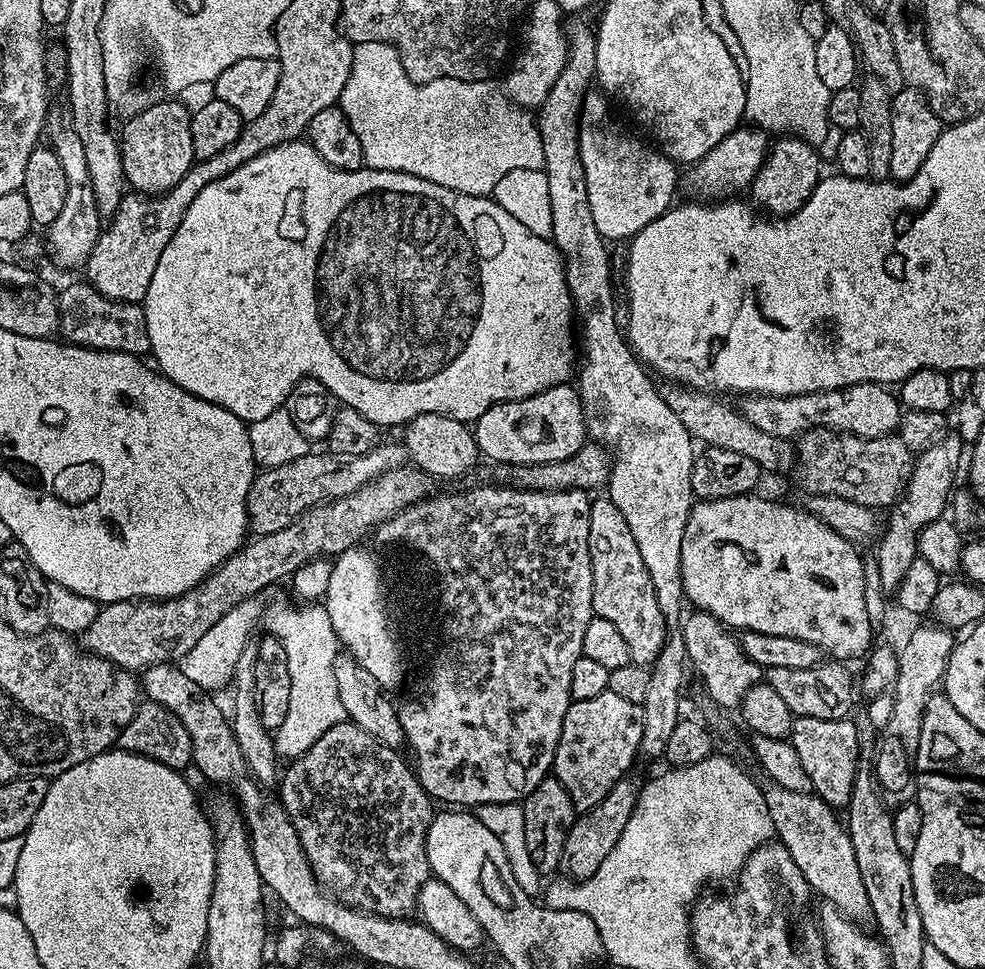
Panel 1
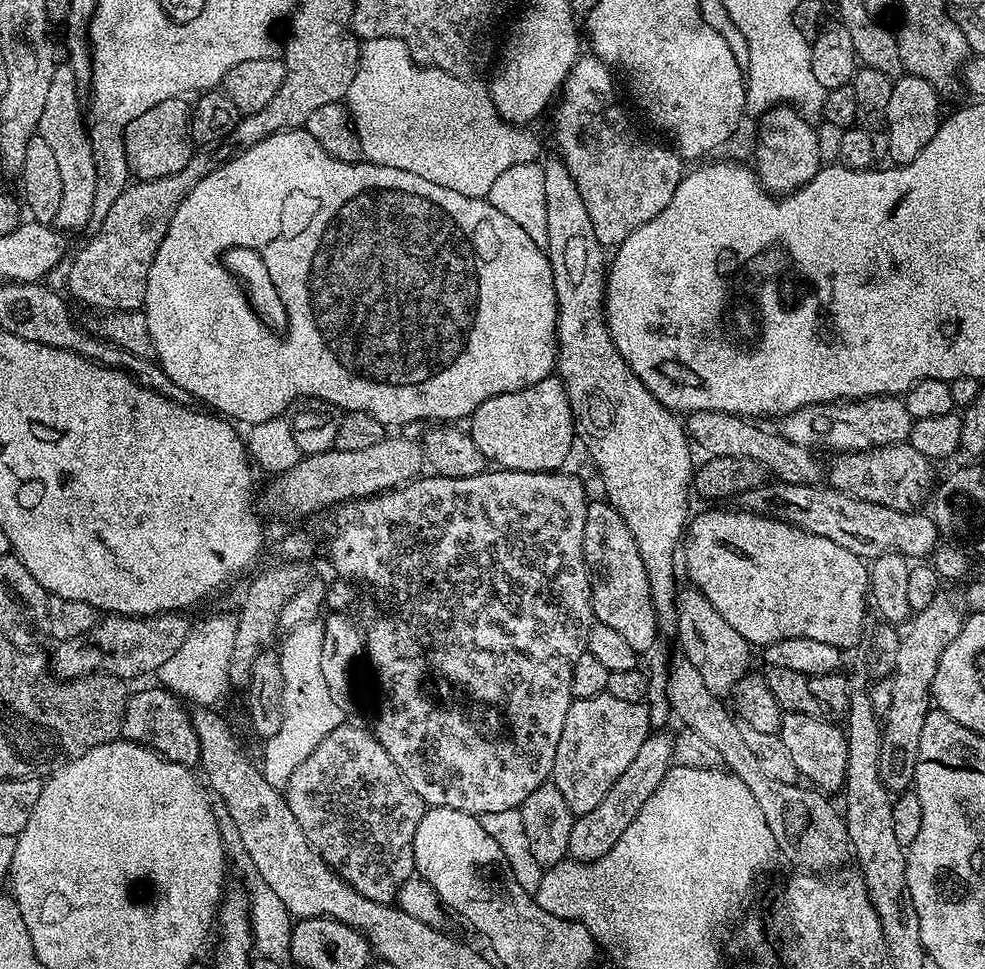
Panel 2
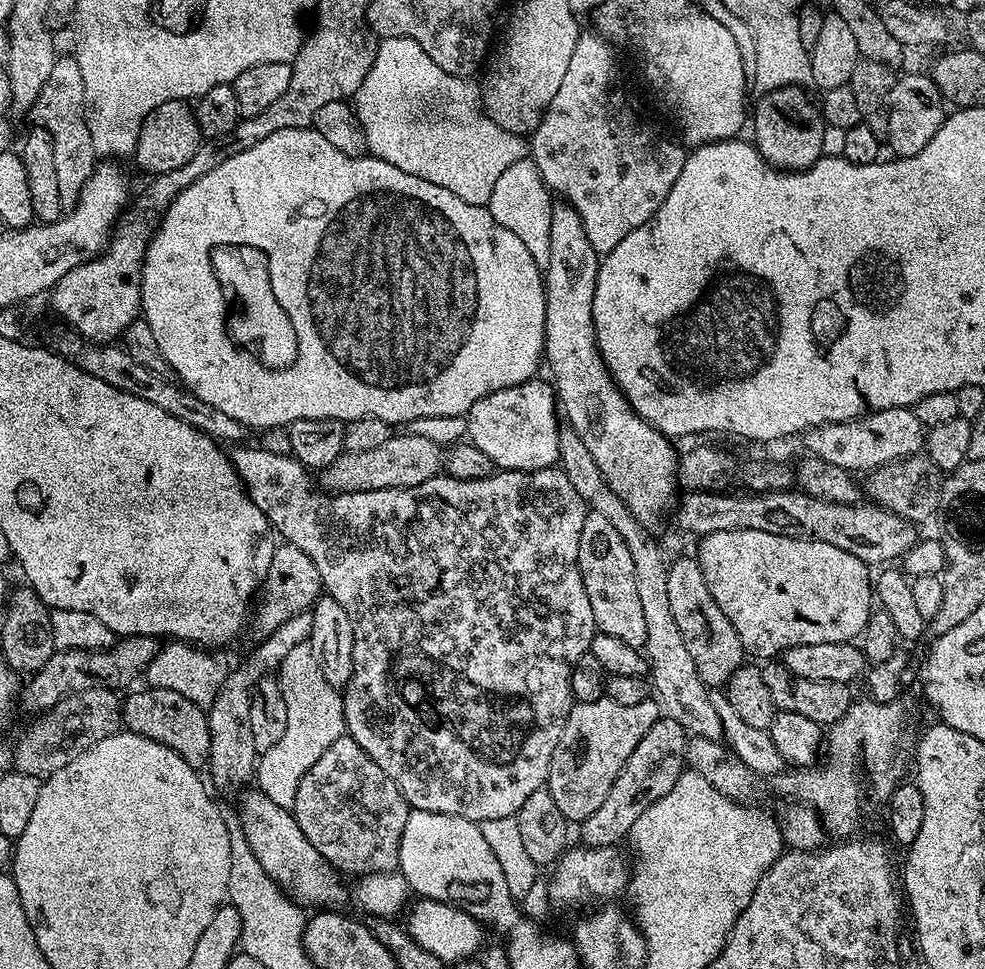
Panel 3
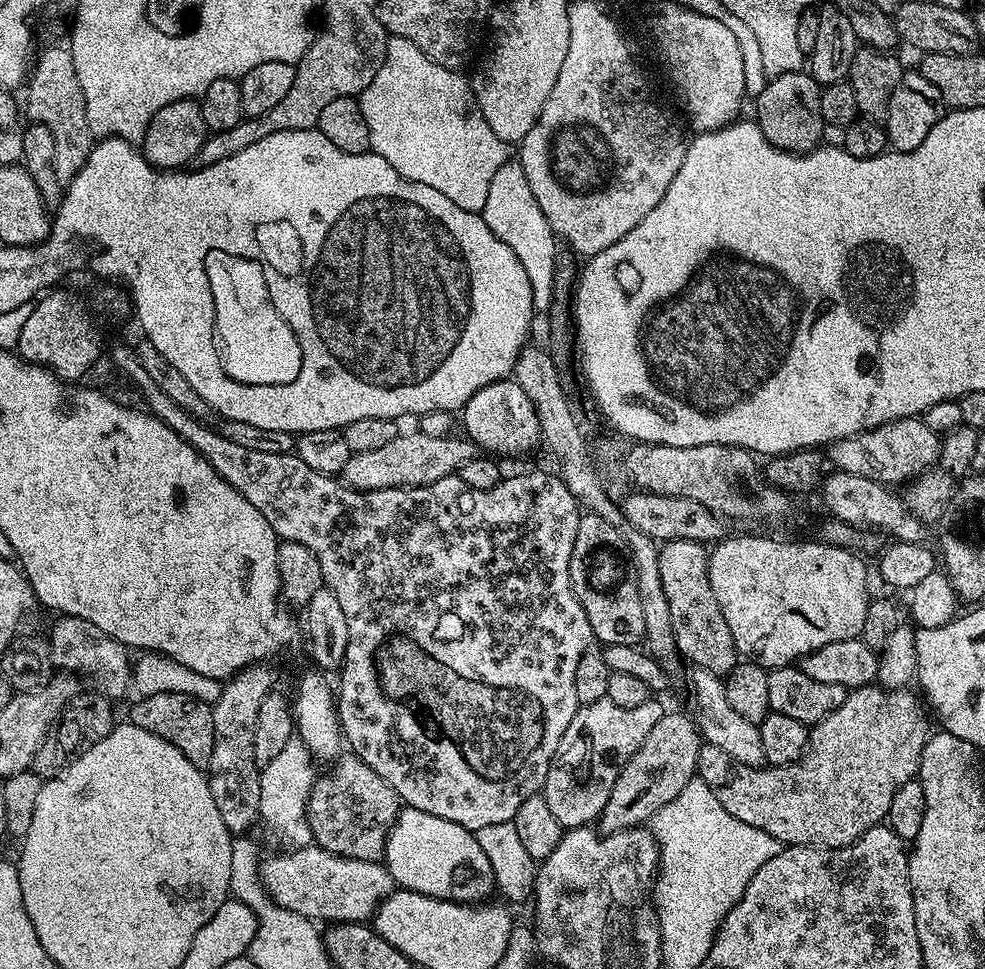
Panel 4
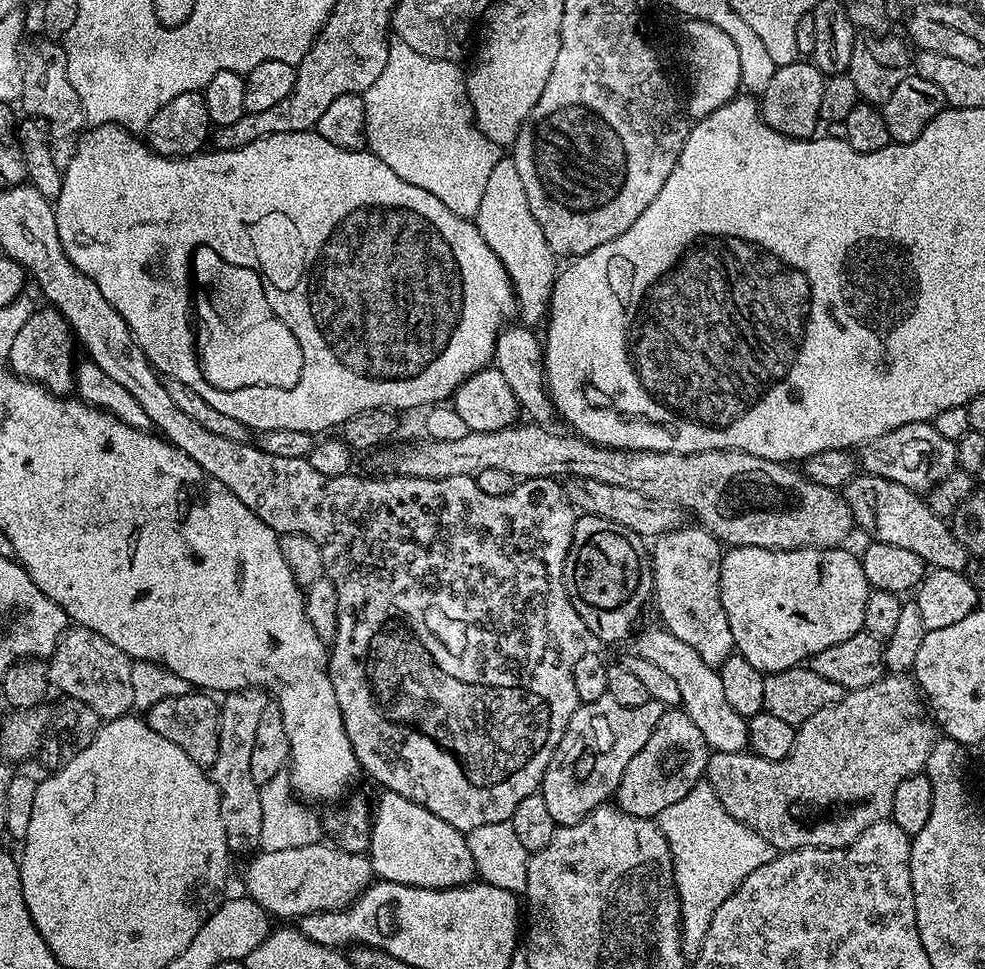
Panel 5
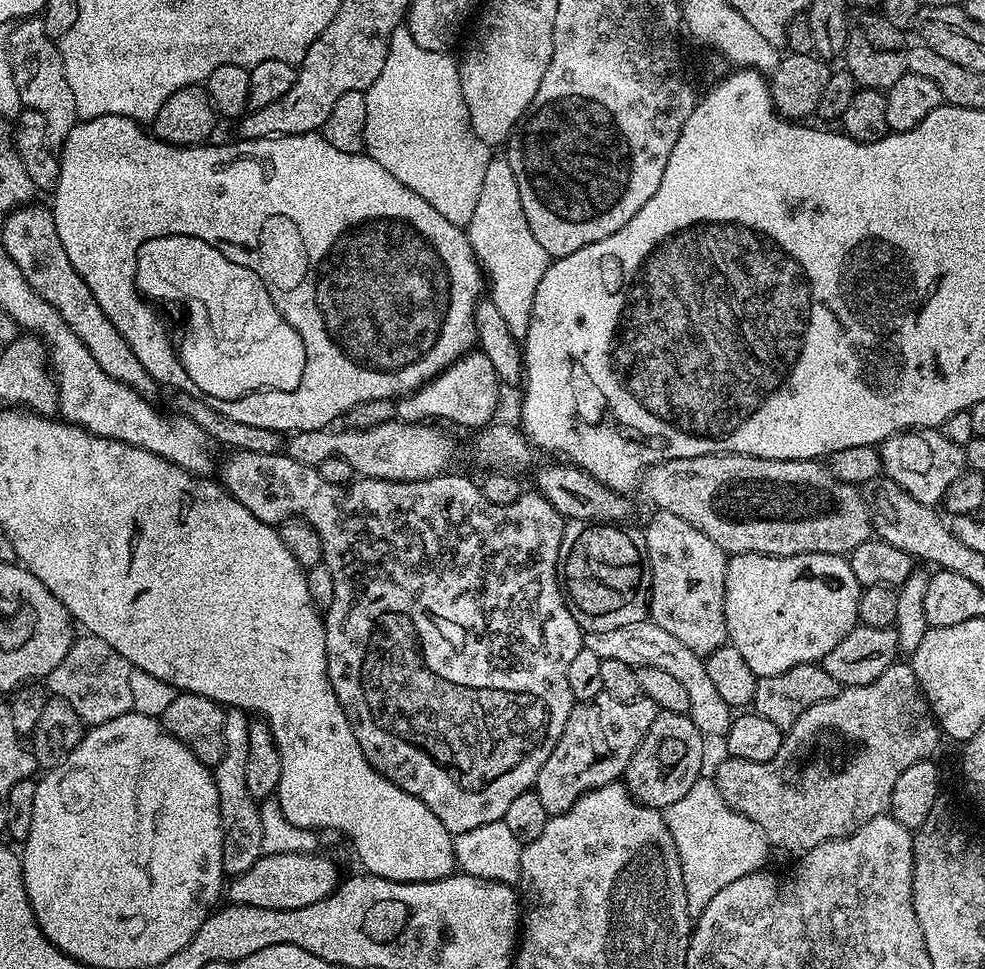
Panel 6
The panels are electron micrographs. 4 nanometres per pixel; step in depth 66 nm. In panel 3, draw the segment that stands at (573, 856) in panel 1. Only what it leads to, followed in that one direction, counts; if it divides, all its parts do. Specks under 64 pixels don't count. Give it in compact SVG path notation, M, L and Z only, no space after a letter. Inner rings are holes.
M661 715L654 726L646 730L642 742L634 746L634 754L630 754L626 766L622 766L618 778L614 778L614 786L610 786L610 794L606 794L602 806L598 806L598 810L594 810L590 818L579 821L579 843L586 848L619 845L619 840L623 841L634 822L638 822L642 810L646 810L646 806L654 806L654 802L658 802L658 798L662 798L662 794L666 794L670 786L674 786L674 782L678 782L680 775L686 771L684 747L689 739L689 733L684 731L681 724L674 722L674 718Z

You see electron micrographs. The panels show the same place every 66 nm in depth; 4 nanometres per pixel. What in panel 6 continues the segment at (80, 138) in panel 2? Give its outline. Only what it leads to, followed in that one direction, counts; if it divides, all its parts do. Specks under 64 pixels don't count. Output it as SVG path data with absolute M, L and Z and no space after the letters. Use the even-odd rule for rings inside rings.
M43 19L21 20L9 31L8 57L12 72L16 75L16 85L20 88L21 105L38 110L42 118L46 118L49 144L63 145L72 127L78 123L76 103L74 93L70 91L70 82L66 82L66 70L62 66L59 43L52 40L50 34L46 34Z

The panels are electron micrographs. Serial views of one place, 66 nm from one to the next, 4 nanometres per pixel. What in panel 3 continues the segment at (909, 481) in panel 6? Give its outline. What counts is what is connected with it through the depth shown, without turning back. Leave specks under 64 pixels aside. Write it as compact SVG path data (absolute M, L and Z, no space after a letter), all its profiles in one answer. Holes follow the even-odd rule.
M883 408L854 420L809 428L803 433L803 440L811 455L834 466L842 466L853 474L871 474L878 467L917 455L925 447L926 429L918 422L912 408Z

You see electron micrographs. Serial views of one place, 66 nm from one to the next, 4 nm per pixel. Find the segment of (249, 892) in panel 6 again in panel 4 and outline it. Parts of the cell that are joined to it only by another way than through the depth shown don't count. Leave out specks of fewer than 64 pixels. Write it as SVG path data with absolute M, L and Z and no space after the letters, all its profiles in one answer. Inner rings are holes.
M293 847L260 866L260 881L278 906L317 922L359 924L371 921L380 903L394 891L394 881L383 863L330 854L325 848Z

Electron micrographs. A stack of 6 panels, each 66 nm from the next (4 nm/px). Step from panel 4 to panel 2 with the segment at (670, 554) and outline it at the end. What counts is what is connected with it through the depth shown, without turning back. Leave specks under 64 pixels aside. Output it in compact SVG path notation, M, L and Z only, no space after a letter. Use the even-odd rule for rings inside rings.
M681 587L678 603L680 609L675 639L680 640L683 659L694 662L694 670L702 674L702 682L706 682L710 694L727 697L732 687L753 667L753 649L746 638L742 638L742 634L738 634L738 630L734 630L734 626L730 626L730 622L726 622L726 618L722 618L722 614L718 614L718 610L714 610L708 599L695 588Z

